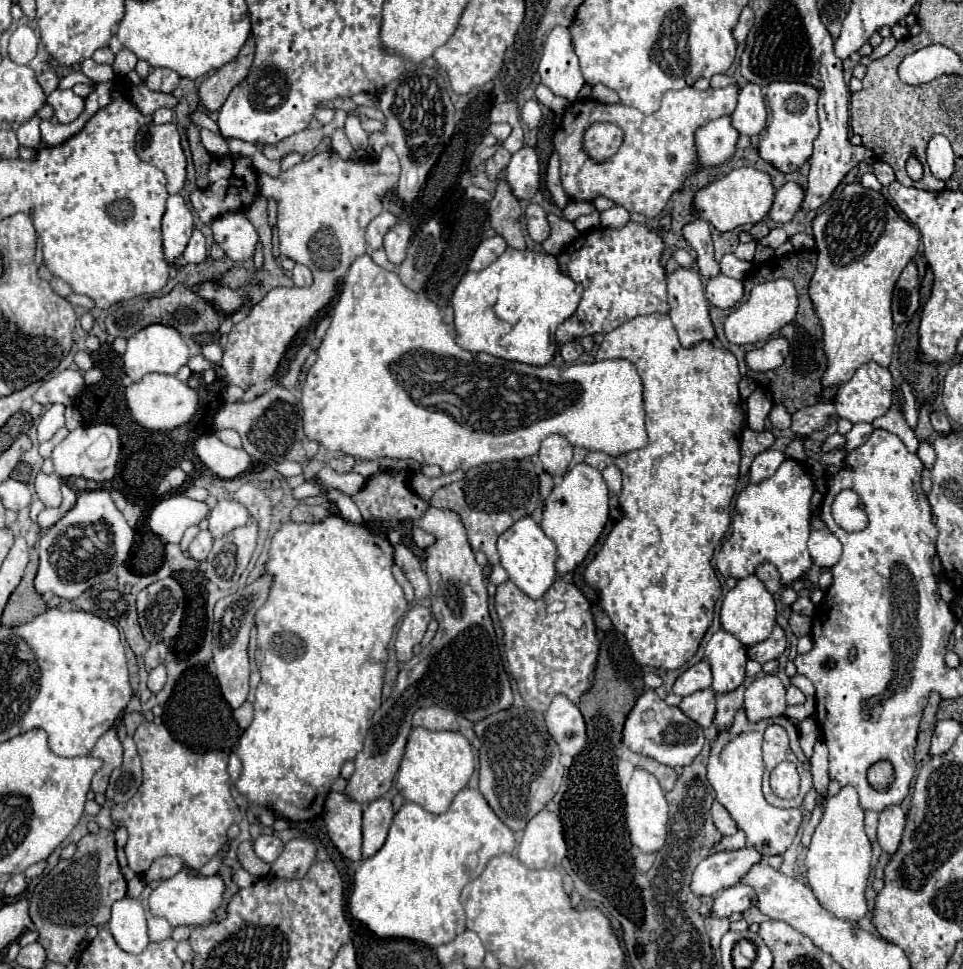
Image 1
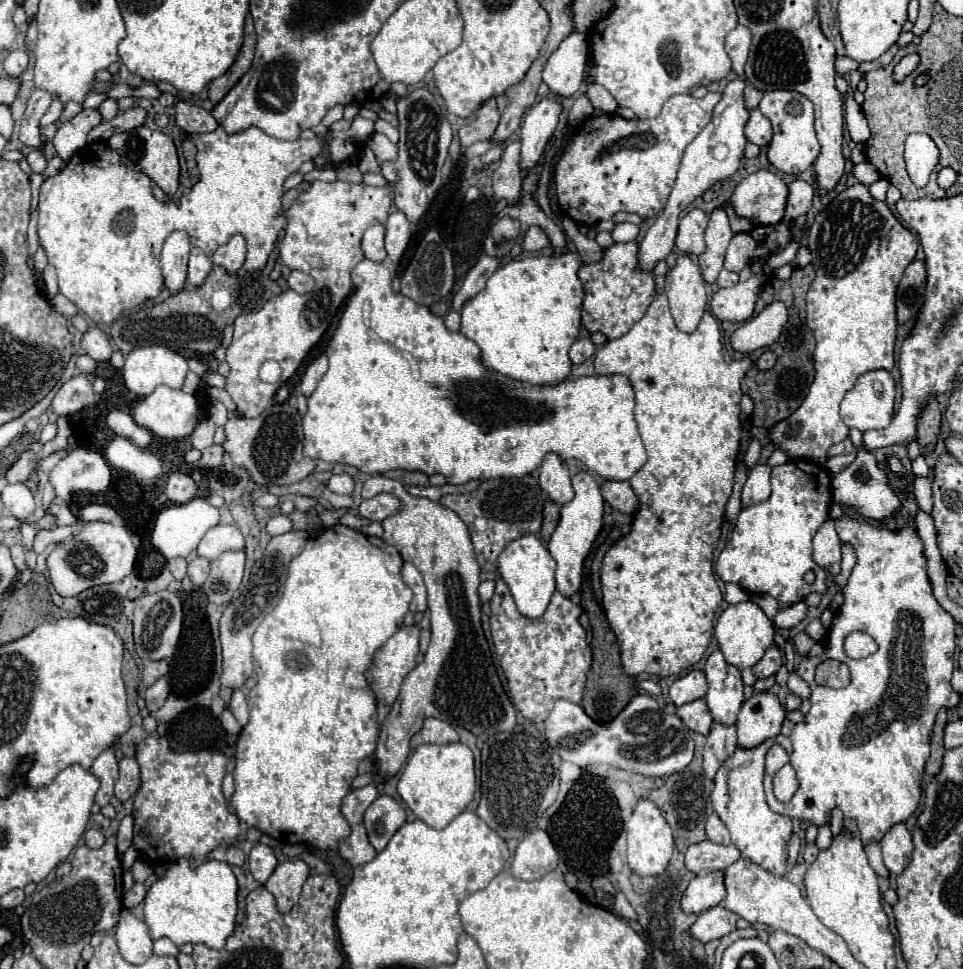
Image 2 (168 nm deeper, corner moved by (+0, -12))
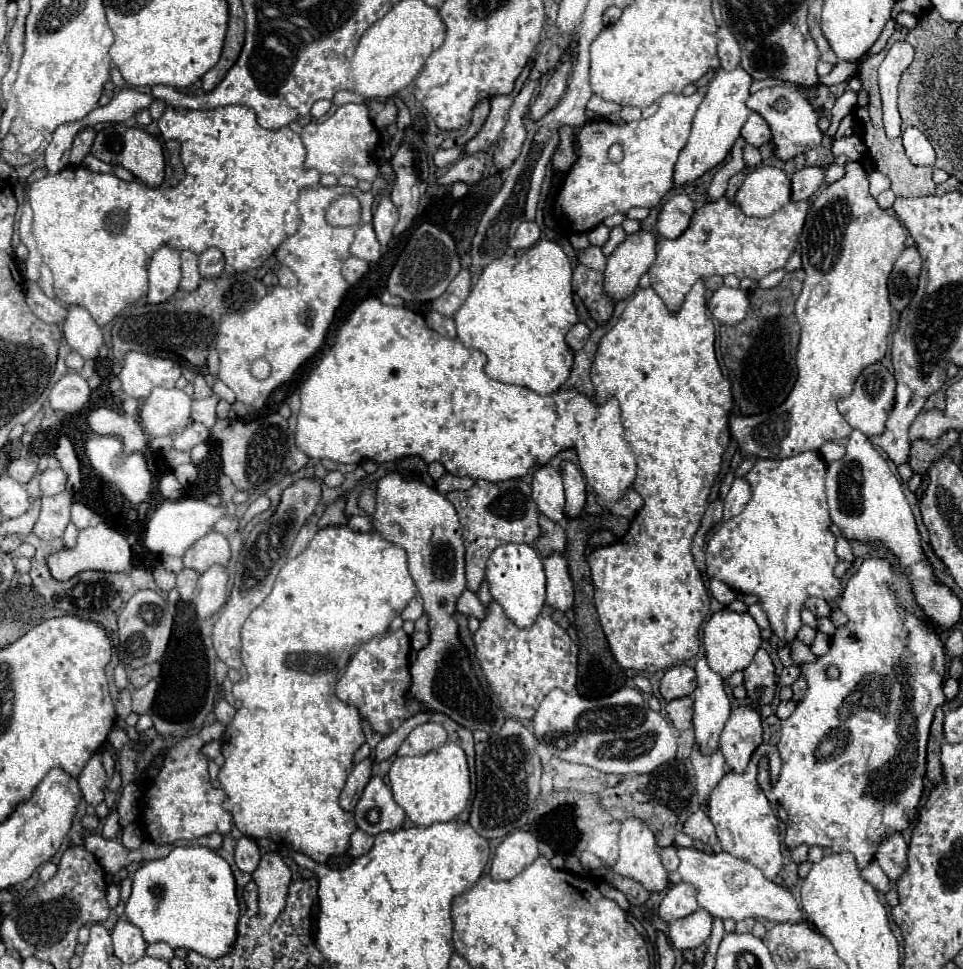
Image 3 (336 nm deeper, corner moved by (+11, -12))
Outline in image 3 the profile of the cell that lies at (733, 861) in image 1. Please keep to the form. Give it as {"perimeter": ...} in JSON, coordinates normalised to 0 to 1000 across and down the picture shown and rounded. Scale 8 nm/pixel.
{"perimeter":[[[705,910],[705,912],[697,914],[695,921],[691,923],[691,927],[688,927],[686,935],[684,935],[684,945],[691,951],[699,951],[699,949],[715,945],[724,937],[726,937],[724,916],[715,914],[713,910]]]}

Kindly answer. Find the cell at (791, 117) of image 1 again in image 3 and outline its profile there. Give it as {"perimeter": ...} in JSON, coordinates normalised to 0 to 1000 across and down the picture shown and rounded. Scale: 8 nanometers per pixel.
{"perimeter":[[[803,89],[803,91],[792,91],[784,97],[778,99],[776,111],[790,118],[794,126],[801,132],[801,147],[805,149],[805,163],[817,167],[823,165],[830,159],[836,159],[838,155],[844,155],[853,149],[853,134],[850,134],[850,116],[846,109],[828,93],[819,89]]]}

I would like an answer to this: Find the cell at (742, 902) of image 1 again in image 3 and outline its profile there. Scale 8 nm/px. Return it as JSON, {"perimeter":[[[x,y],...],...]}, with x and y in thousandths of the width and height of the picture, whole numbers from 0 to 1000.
{"perimeter":[[[726,937],[720,943],[701,949],[695,956],[695,970],[699,978],[720,980],[738,966],[738,958],[740,958],[740,945],[734,939]]]}

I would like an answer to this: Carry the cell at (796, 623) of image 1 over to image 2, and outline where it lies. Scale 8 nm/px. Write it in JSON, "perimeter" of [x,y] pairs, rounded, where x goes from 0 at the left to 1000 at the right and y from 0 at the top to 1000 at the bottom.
{"perimeter":[[[831,652],[831,654],[827,654],[825,665],[827,665],[827,671],[829,671],[833,677],[837,677],[837,675],[841,673],[841,669],[845,667],[845,660],[843,660],[843,658],[839,658],[835,652]]]}

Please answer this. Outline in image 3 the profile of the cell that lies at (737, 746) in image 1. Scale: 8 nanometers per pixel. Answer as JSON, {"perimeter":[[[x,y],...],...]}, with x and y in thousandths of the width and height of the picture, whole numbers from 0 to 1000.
{"perimeter":[[[786,770],[786,774],[782,776],[780,786],[772,799],[755,797],[749,803],[749,807],[742,811],[742,815],[736,821],[734,840],[745,857],[747,871],[753,879],[786,894],[799,908],[805,908],[805,904],[811,898],[809,844],[807,844],[805,834],[794,824],[792,815],[788,813],[788,809],[784,807],[788,782],[790,782],[790,770]]]}

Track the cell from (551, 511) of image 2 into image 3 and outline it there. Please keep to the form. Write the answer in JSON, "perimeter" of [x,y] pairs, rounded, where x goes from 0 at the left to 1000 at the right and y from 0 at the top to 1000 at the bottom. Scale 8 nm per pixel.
{"perimeter":[[[566,533],[560,535],[560,543],[562,543],[562,551],[556,561],[558,561],[558,568],[562,570],[562,574],[570,574],[572,570],[585,570],[587,568],[585,543]]]}

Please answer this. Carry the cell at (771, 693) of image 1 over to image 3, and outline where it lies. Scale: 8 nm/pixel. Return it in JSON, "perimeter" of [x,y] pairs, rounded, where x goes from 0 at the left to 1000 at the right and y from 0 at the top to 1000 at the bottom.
{"perimeter":[[[767,729],[759,735],[747,772],[761,797],[772,797],[782,774],[792,766],[790,737],[780,729]]]}

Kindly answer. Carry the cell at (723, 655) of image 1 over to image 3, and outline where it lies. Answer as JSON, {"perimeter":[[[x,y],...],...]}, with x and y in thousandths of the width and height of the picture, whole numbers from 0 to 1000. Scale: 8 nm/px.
{"perimeter":[[[726,679],[722,685],[724,710],[718,716],[720,720],[720,749],[722,762],[728,776],[738,778],[747,772],[749,753],[759,737],[759,722],[753,714],[753,702],[749,696],[740,693],[734,685],[734,679]]]}

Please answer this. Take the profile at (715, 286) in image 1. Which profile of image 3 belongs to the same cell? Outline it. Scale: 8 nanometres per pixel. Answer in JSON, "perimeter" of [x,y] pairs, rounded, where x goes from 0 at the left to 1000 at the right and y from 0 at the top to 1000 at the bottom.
{"perimeter":[[[749,295],[736,308],[734,318],[742,330],[747,330],[749,334],[761,336],[761,334],[767,334],[776,326],[778,308],[769,297]]]}

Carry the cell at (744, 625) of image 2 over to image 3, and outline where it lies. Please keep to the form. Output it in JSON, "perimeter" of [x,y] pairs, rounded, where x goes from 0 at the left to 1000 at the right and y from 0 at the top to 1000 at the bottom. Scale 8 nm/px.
{"perimeter":[[[747,630],[742,632],[732,648],[730,648],[730,669],[734,675],[734,683],[738,691],[747,693],[751,700],[757,700],[765,691],[774,691],[782,681],[786,669],[790,667],[790,649],[778,632],[761,632],[761,630]]]}

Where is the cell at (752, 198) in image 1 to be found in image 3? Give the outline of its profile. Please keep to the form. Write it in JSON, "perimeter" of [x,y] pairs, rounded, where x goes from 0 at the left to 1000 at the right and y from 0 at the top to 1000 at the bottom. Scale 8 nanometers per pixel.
{"perimeter":[[[786,171],[765,196],[763,208],[776,223],[794,225],[819,211],[819,204],[821,186],[817,180],[801,171]]]}

